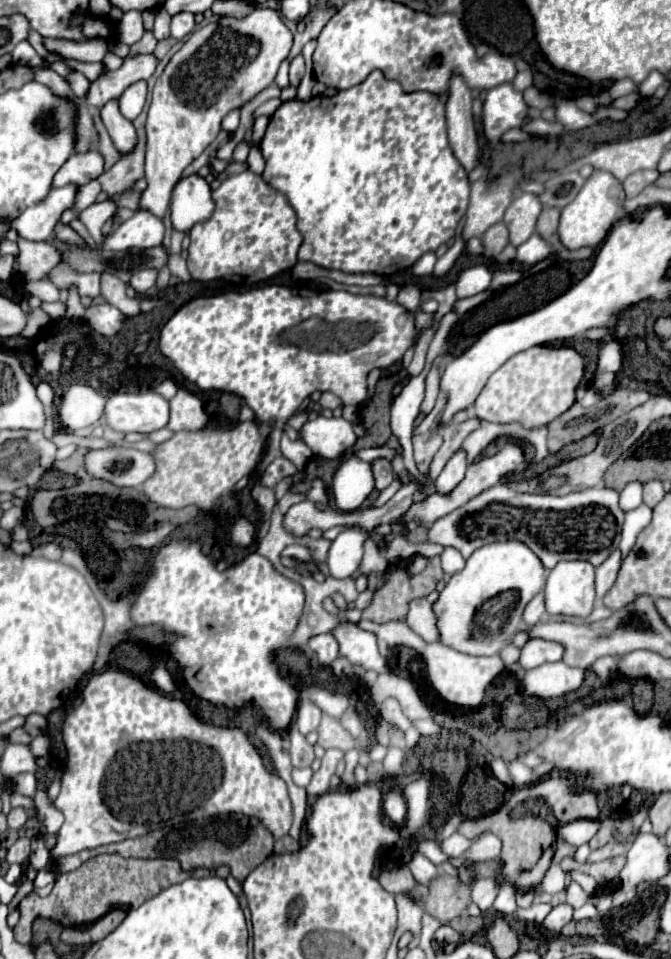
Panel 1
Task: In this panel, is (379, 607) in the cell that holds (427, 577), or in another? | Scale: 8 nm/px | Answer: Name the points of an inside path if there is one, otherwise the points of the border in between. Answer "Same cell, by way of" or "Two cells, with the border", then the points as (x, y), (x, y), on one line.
Same cell, by way of (389, 609)

